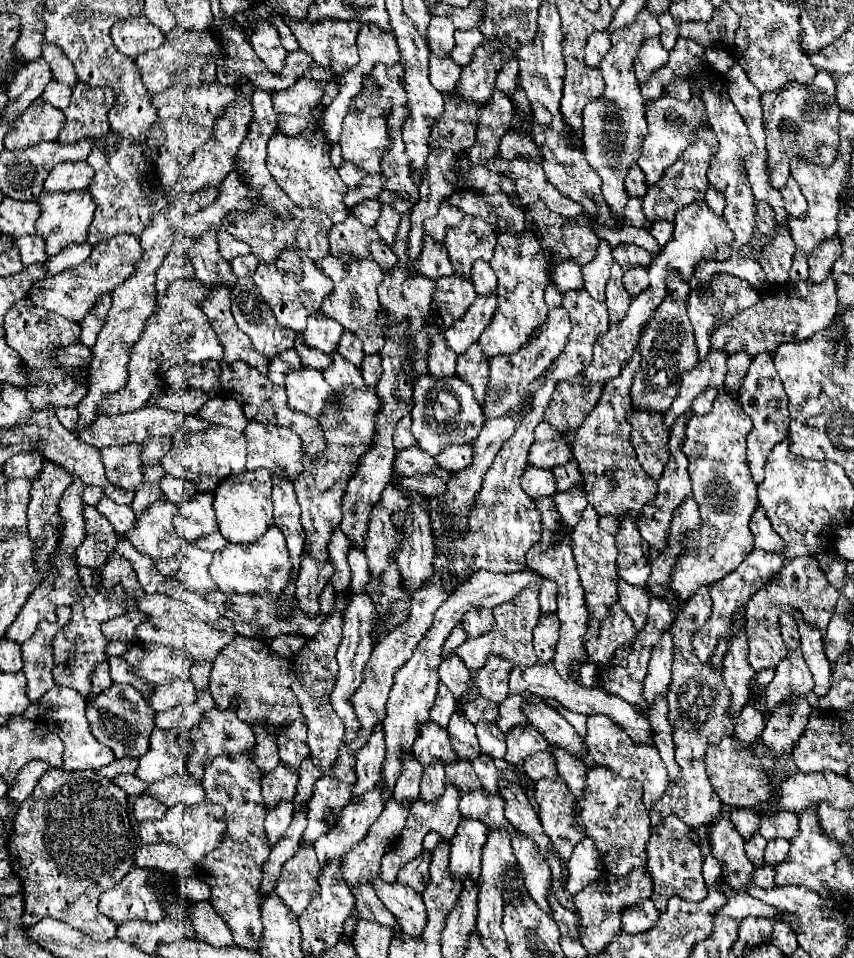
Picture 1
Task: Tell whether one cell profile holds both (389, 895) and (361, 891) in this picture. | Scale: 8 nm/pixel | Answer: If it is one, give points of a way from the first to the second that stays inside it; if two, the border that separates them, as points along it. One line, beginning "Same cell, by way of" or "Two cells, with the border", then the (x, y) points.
Two cells, with the border (371, 884), (376, 890), (381, 904), (384, 904), (385, 908), (396, 918), (401, 930)

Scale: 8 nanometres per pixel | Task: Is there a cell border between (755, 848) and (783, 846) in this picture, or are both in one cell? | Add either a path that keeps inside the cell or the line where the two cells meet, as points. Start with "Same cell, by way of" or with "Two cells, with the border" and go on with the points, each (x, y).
Two cells, with the border (765, 862), (764, 855), (767, 841)

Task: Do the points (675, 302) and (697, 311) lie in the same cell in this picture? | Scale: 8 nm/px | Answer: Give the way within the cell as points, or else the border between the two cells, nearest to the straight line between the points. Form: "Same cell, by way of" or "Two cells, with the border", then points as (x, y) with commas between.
Two cells, with the border (693, 286), (691, 288), (688, 297), (688, 302), (686, 303), (686, 307), (689, 320), (692, 322), (693, 325), (695, 342), (699, 351), (699, 360)

